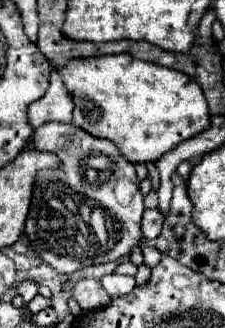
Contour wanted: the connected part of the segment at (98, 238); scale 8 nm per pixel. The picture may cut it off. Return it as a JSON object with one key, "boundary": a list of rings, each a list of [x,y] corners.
{"boundary":[[[49,122],[35,130],[35,148],[55,152],[63,164],[59,170],[43,170],[39,174],[33,190],[29,218],[25,224],[25,234],[29,238],[29,244],[39,254],[41,262],[51,266],[59,274],[67,274],[91,264],[117,260],[121,256],[127,256],[135,246],[139,246],[143,236],[141,232],[141,214],[145,210],[143,196],[141,192],[135,192],[129,204],[119,204],[115,198],[115,184],[119,178],[129,178],[135,184],[139,184],[139,178],[135,174],[133,164],[123,158],[123,154],[117,150],[113,142],[95,138],[73,124]]]}

